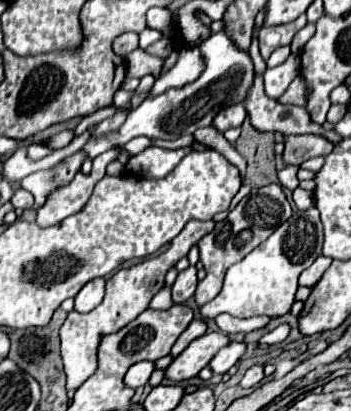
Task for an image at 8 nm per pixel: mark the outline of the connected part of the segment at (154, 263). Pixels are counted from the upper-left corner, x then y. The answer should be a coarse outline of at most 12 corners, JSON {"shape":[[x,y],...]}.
{"shape":[[189,221],[157,257],[107,279],[101,305],[61,327],[67,391],[97,369],[101,335],[123,329],[211,229]]}

